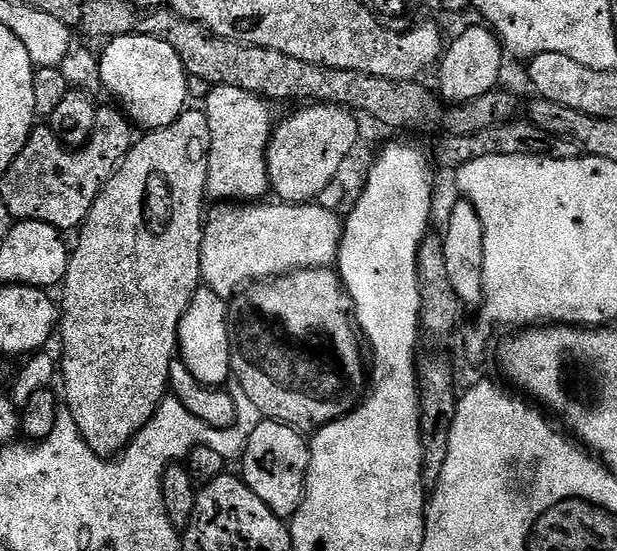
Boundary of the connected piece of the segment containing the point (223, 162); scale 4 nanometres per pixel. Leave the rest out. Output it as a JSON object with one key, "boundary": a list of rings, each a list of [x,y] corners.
{"boundary":[[[214,85],[207,96],[205,111],[211,131],[211,149],[207,159],[207,194],[215,202],[259,202],[268,195],[271,186],[269,171],[269,145],[273,131],[273,119],[268,101],[254,96],[249,90],[237,90],[237,86]]]}

